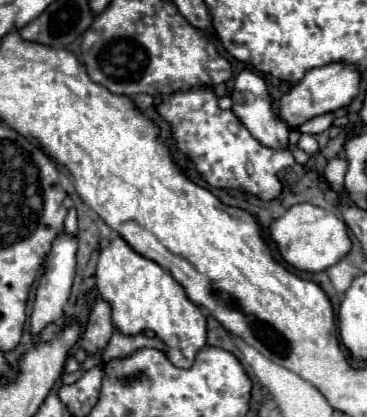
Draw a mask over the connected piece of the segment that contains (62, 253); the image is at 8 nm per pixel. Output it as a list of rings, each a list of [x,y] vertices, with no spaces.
[[[61,234],[55,238],[53,248],[45,260],[45,270],[43,270],[43,276],[37,286],[37,298],[35,298],[33,314],[31,314],[31,322],[29,322],[29,332],[31,332],[33,340],[39,338],[39,334],[49,324],[57,324],[63,318],[63,306],[69,298],[71,282],[73,282],[73,274],[75,274],[75,252],[77,252],[77,240],[73,236]]]

